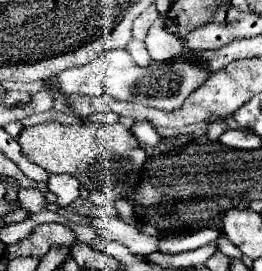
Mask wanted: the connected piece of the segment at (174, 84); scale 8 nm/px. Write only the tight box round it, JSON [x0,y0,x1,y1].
[52,50,208,112]

